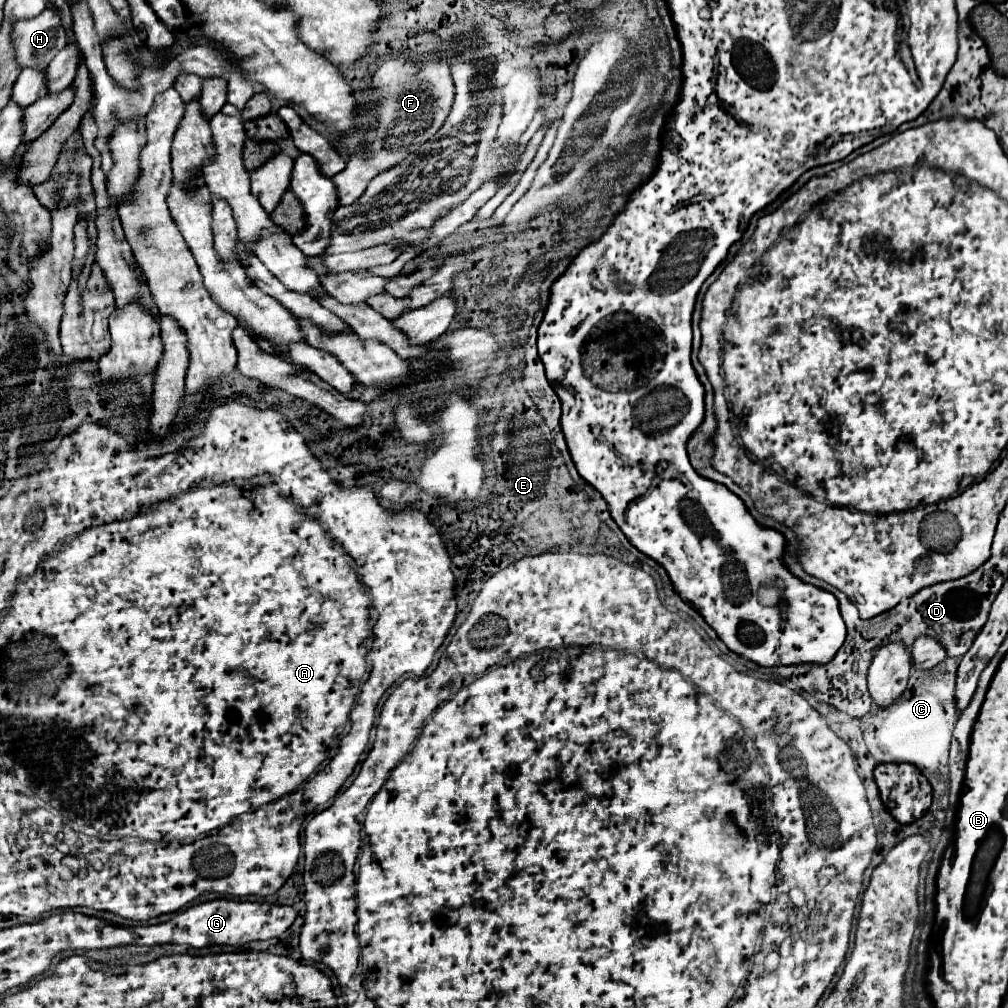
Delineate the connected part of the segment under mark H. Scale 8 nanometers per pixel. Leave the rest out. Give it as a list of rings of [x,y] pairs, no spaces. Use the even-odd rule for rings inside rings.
[[[44,9],[42,15],[34,19],[16,21],[12,29],[12,47],[14,61],[20,69],[44,69],[46,63],[66,47],[66,33],[60,25],[60,17],[54,15],[52,9]]]

